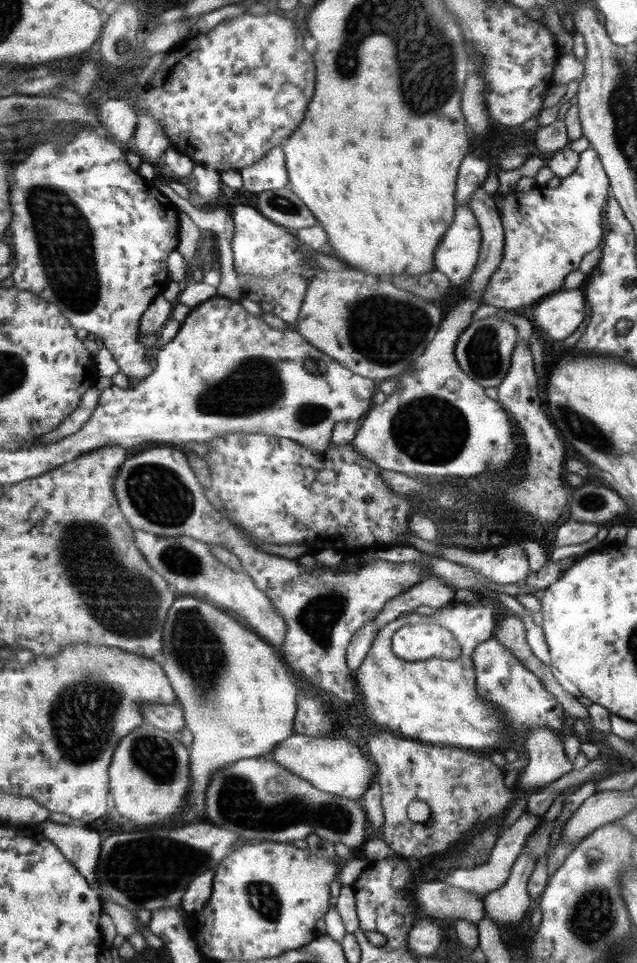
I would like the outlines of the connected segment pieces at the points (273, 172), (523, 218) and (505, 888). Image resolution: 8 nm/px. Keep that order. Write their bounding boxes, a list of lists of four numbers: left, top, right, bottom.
[[239,147,289,193],[482,147,610,308],[483,853,535,931]]

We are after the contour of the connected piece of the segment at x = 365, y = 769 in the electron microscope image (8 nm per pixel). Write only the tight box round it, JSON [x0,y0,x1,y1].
[267,732,377,799]

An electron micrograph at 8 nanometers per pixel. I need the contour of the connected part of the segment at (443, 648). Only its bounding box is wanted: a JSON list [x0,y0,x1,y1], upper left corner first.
[391,623,461,661]

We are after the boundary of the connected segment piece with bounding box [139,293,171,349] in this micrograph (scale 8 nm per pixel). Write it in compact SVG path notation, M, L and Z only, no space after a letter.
M160 293L142 315L139 322L139 340L144 347L149 349L156 344L170 316L170 304L171 302L164 299Z

